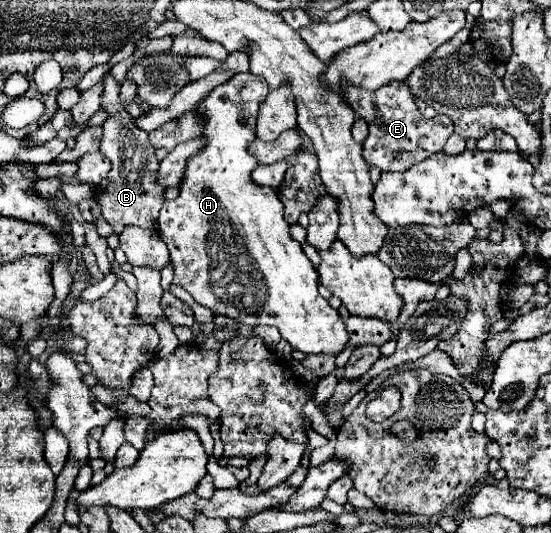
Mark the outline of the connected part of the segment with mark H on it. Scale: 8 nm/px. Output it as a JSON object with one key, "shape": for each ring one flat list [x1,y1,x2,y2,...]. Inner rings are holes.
{"shape":[[236,73,224,85,212,89,198,105,196,113,204,121,204,147,186,163,184,179,180,181,178,197,166,201,160,209,158,229,168,245,174,263,174,283,182,285,200,305,212,309,214,315,228,315,238,323,256,327,272,325,282,337,302,353,340,353,348,341,346,327,338,311,318,293,318,273,310,259,302,253,298,241,290,235,290,225,284,219,284,205,278,191,252,183,252,171,258,167,250,145,256,139,256,115,260,103,268,95,266,79,260,75]]}

